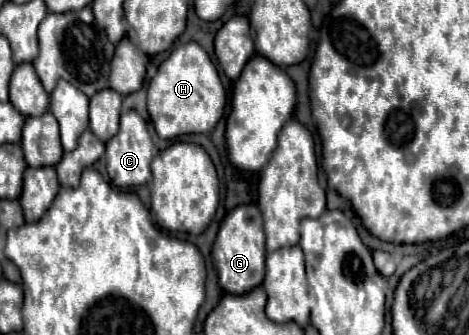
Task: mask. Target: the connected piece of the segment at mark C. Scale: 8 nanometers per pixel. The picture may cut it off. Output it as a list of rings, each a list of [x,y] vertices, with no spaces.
[[[136,110],[124,112],[120,116],[120,132],[106,144],[106,168],[108,168],[110,180],[118,188],[148,184],[152,178],[152,172],[150,172],[152,156],[154,156],[154,144],[152,144],[152,138],[148,134],[146,122],[138,116]]]

